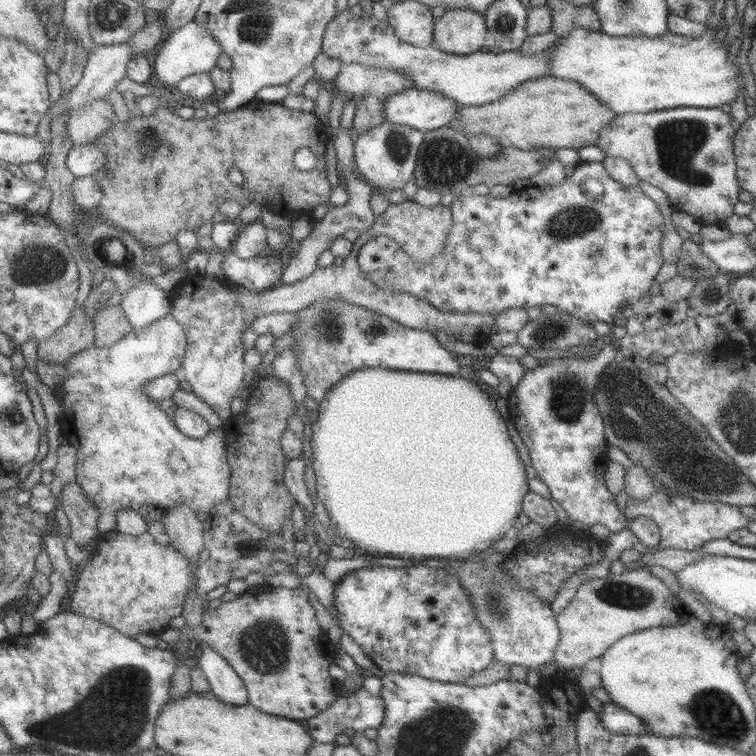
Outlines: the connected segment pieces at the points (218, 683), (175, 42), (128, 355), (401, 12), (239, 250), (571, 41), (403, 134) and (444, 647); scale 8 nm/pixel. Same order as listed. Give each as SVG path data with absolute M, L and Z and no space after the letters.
M200 644L202 655L197 659L213 691L223 702L247 705L250 702L248 686L233 669L230 662L211 645Z
M193 21L172 31L155 59L155 73L161 86L175 91L185 78L197 73L211 73L223 53L220 42L204 27Z
M169 313L148 328L130 332L111 348L91 346L62 365L69 369L69 374L64 384L56 390L61 392L59 404L62 409L67 409L67 418L73 420L72 428L78 437L76 480L102 510L99 523L101 533L118 530L117 513L123 509L139 510L145 504L153 504L162 510L171 510L177 503L185 503L195 512L202 510L210 514L217 504L228 498L232 483L232 466L228 462L228 432L224 427L212 428L205 438L191 438L142 389L148 382L181 372L187 346L185 327Z
M417 1L393 2L387 9L387 21L393 25L396 33L417 47L434 46L434 32L437 19L433 18L431 7Z
M257 220L242 227L234 245L233 252L244 259L257 258L270 251L268 243L268 228L265 223Z
M709 25L704 30L701 36L695 38L687 38L686 36L679 36L672 32L666 31L657 38L649 38L645 36L623 36L615 37L603 34L601 31L595 32L587 30L581 27L572 28L565 37L558 37L551 47L551 60L549 60L549 77L559 78L571 82L577 82L577 85L581 85L587 93L591 93L599 102L602 102L607 109L613 111L615 115L621 115L626 113L649 113L657 110L666 110L669 108L685 108L685 106L692 106L693 108L720 108L722 104L731 103L737 94L742 90L741 94L744 94L744 82L741 76L741 72L738 65L734 60L728 61L728 52L723 48L721 43L715 43L713 40L713 33L711 30L715 28L715 25Z
M386 121L381 127L356 135L356 164L361 177L379 191L402 191L416 177L426 133L408 125Z
M425 564L405 566L405 568L389 568L389 566L373 565L371 568L359 568L359 570L351 572L349 576L345 576L343 580L338 582L336 588L335 607L337 607L338 616L335 621L343 631L347 632L361 646L364 654L384 675L389 673L417 674L441 682L467 683L472 676L488 670L489 666L494 664L494 648L490 641L489 631L482 625L478 610L473 606L471 596L465 590L465 585L459 582L459 578L455 578L453 574L449 574L447 570L435 570L435 568L429 568Z

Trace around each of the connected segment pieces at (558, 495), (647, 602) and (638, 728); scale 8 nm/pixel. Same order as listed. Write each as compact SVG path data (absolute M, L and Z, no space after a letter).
M605 344L590 357L547 359L540 365L527 369L503 401L507 418L513 422L527 447L531 466L540 480L546 484L552 498L568 514L567 524L585 523L585 526L591 527L595 523L601 523L610 533L625 529L629 521L615 505L614 497L604 483L603 473L609 459L606 447L609 444L605 440L603 419L594 403L593 393L596 391L600 374L616 359L618 354L615 347Z
M628 567L622 573L611 575L605 578L593 578L586 580L578 588L569 601L567 608L561 614L555 614L556 623L560 632L560 639L553 653L553 663L557 670L582 669L591 658L601 656L618 638L624 637L652 626L671 626L677 625L681 620L695 617L685 610L681 600L674 598L663 582L651 575L646 567Z
M611 702L601 705L600 723L607 732L615 734L648 733L648 728L642 720Z

